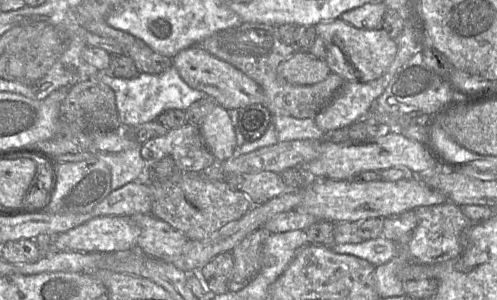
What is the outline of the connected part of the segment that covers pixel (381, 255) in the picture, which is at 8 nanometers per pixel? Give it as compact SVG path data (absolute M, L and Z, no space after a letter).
M383 237L363 240L358 244L334 244L330 249L338 254L354 255L374 267L385 264L398 254L398 245Z

